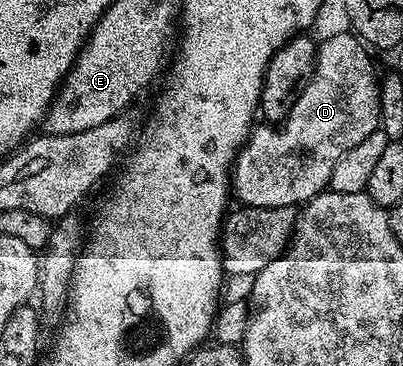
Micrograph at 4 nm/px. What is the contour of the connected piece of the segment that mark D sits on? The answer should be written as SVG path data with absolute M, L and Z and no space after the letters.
M351 31L336 32L329 40L320 40L316 49L316 65L312 67L312 75L308 77L303 90L300 92L299 98L294 102L294 106L290 110L290 114L285 118L283 124L275 128L267 122L260 122L253 127L248 133L248 140L240 148L240 153L236 156L236 163L232 165L230 173L230 188L240 199L241 205L249 208L273 208L274 206L286 206L287 208L296 208L303 206L328 188L330 182L330 174L334 170L334 166L342 158L342 154L346 154L346 150L354 150L354 146L358 146L358 142L363 142L365 138L370 138L370 134L378 131L380 126L380 80L378 72L376 76L376 68L372 65L372 60L368 57L369 49Z

